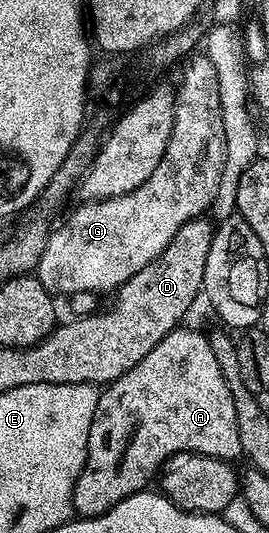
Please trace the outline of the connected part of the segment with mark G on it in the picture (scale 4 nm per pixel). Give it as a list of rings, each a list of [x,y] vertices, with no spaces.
[[[207,54],[199,55],[193,55],[183,65],[184,77],[178,87],[174,130],[170,134],[166,154],[162,154],[162,162],[158,162],[158,170],[154,170],[154,174],[150,174],[142,186],[128,194],[109,200],[81,203],[81,208],[61,228],[53,227],[49,231],[46,250],[42,250],[42,258],[35,271],[42,286],[49,292],[111,293],[134,274],[138,274],[142,266],[154,262],[154,258],[158,258],[158,254],[170,246],[170,238],[174,238],[174,234],[178,234],[178,230],[182,230],[188,220],[203,217],[211,209],[222,182],[222,166],[226,166],[226,130],[222,130],[222,102],[214,62],[210,62]]]

